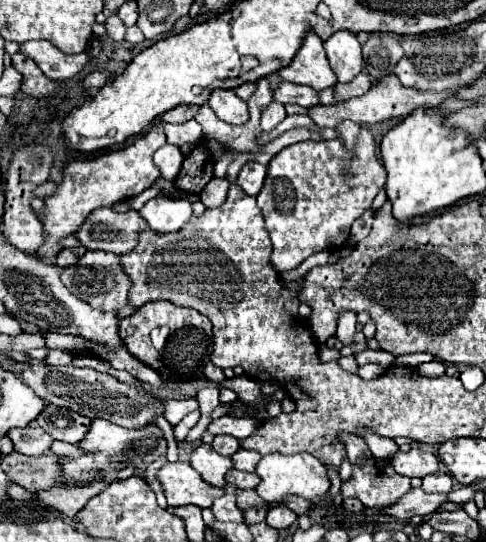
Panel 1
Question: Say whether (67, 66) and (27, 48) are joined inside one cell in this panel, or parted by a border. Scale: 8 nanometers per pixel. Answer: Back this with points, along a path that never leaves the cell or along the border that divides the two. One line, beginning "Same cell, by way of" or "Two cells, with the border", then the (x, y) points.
Same cell, by way of (49, 59)

